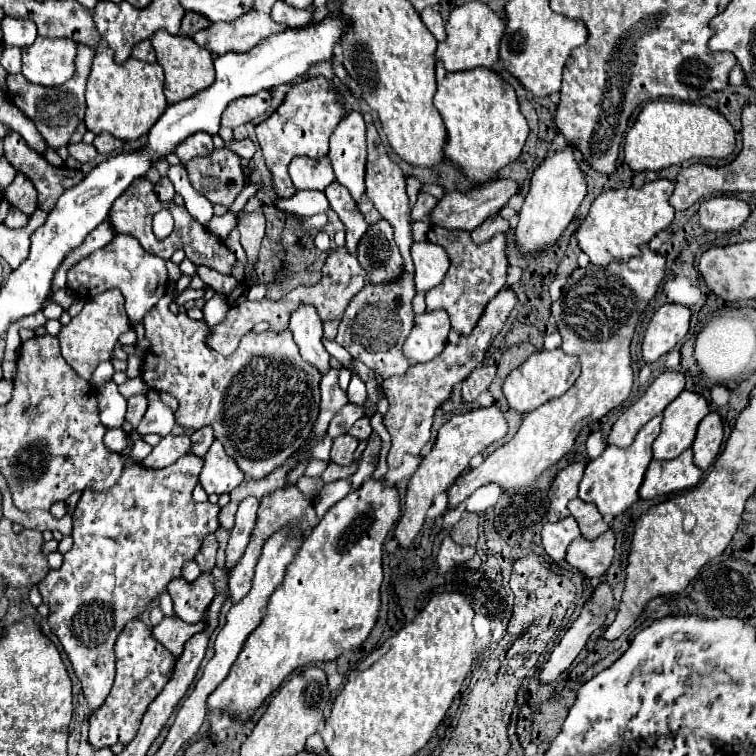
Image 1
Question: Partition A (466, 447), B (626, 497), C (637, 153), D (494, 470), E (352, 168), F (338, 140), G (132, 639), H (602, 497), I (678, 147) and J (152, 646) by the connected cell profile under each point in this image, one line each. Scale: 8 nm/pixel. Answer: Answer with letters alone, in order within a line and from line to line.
A
B H
C I
D
E F
G J

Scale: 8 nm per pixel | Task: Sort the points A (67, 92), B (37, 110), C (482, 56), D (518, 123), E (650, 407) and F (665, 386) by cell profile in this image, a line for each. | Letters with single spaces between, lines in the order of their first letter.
A B
C
D
E F

